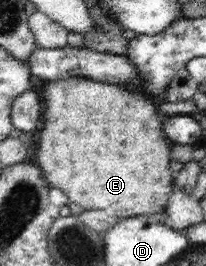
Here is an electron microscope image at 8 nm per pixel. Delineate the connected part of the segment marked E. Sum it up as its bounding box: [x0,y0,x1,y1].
[35,77,174,219]

